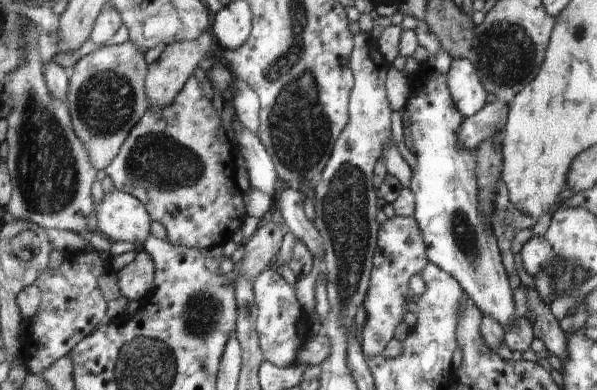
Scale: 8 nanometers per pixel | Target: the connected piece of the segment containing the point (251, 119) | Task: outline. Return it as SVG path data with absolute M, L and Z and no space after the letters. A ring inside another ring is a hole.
M236 81L234 94L231 100L234 106L234 116L238 122L244 125L250 132L259 129L259 98L248 84Z

